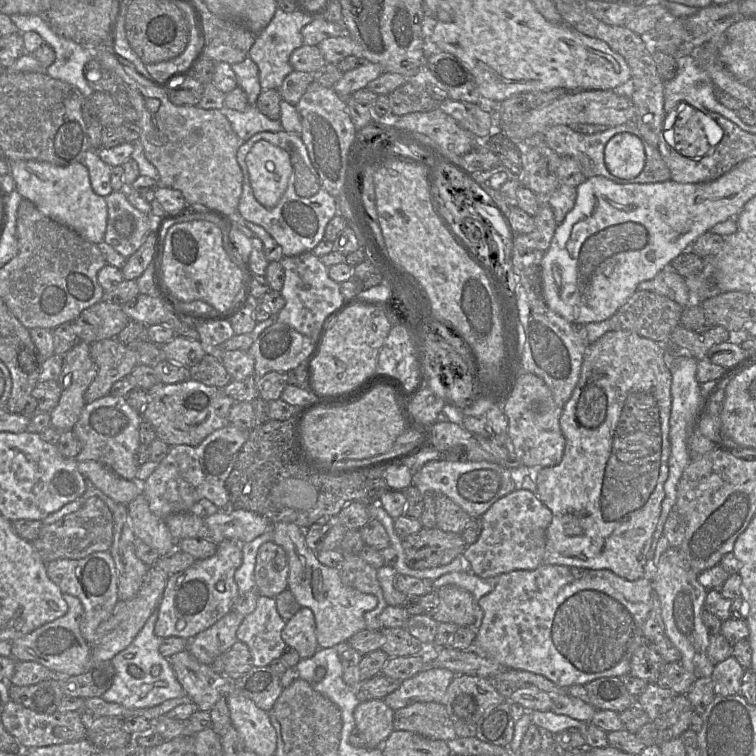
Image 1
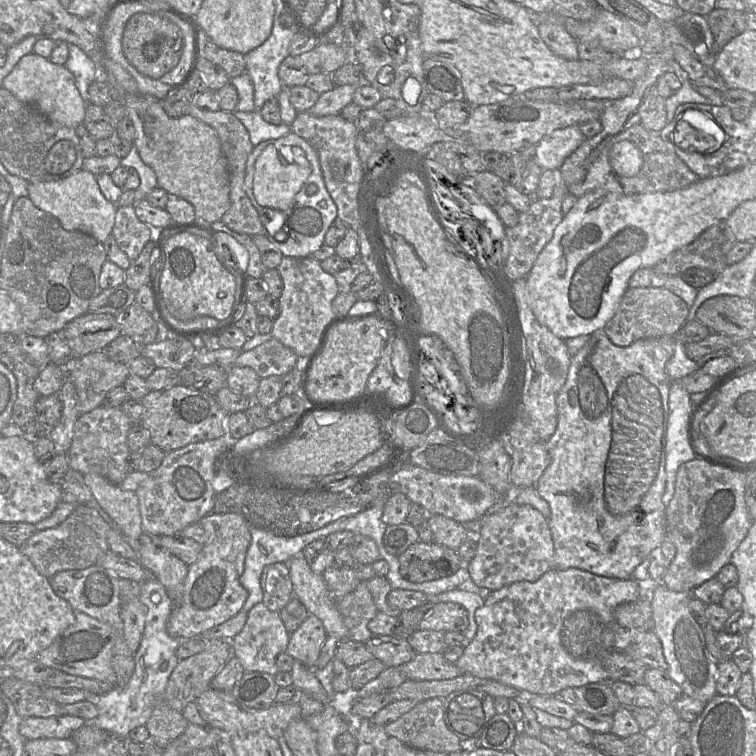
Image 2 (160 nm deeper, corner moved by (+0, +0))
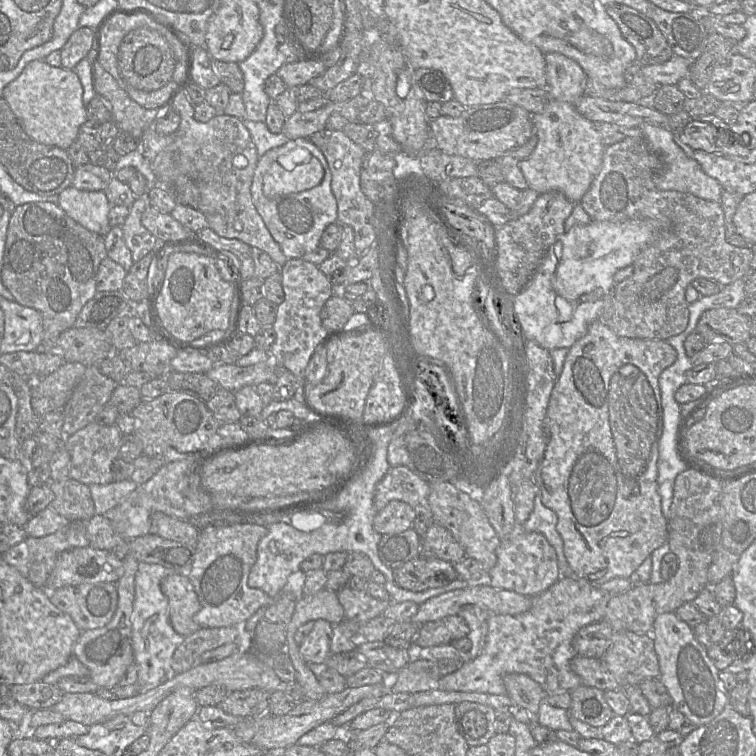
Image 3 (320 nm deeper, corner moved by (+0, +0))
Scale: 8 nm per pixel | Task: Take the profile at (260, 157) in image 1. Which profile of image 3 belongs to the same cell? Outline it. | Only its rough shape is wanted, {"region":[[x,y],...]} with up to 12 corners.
{"region":[[314,157],[304,169],[271,166],[266,197],[298,193],[324,177]]}

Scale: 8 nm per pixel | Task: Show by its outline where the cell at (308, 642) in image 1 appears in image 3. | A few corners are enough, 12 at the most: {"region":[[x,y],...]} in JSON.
{"region":[[314,621],[299,645],[306,663],[325,663],[332,624]]}

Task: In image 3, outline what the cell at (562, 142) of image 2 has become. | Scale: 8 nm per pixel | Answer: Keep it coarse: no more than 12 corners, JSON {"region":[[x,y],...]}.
{"region":[[545,53],[551,98],[519,162],[529,189],[579,203],[606,146],[575,108],[588,77]]}

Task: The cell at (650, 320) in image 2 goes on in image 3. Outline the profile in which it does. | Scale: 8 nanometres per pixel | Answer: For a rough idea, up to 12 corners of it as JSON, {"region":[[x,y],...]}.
{"region":[[640,136],[605,148],[592,221],[655,220],[606,298],[616,335],[666,340],[696,278],[728,285],[754,253],[720,203],[659,190]]}

